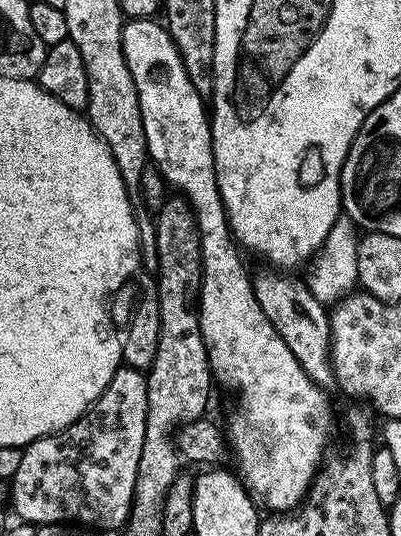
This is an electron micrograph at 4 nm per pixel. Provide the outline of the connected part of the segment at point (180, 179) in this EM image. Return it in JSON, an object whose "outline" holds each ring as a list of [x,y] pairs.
{"outline":[[[149,19],[147,21],[129,20],[125,24],[124,34],[122,35],[122,51],[126,55],[126,67],[130,67],[130,75],[134,79],[134,87],[138,91],[138,103],[142,111],[142,127],[146,131],[148,156],[151,164],[158,167],[158,171],[164,176],[167,184],[177,194],[182,195],[185,201],[191,204],[192,214],[196,216],[196,226],[200,232],[200,262],[202,263],[202,283],[200,284],[200,326],[202,327],[202,339],[206,343],[206,349],[208,350],[208,362],[212,368],[213,378],[219,384],[221,381],[226,388],[240,393],[240,402],[236,405],[236,414],[233,415],[232,422],[229,423],[228,427],[226,426],[228,432],[226,441],[230,446],[231,456],[236,456],[237,467],[235,466],[235,468],[238,470],[238,476],[243,481],[244,488],[248,490],[248,494],[253,497],[257,506],[264,508],[265,505],[268,511],[271,511],[273,514],[286,513],[295,509],[304,500],[304,496],[308,493],[308,486],[311,485],[313,477],[316,476],[316,470],[320,468],[326,456],[324,444],[327,443],[328,436],[332,433],[332,405],[328,402],[329,394],[317,387],[306,375],[306,371],[302,371],[298,359],[294,359],[294,355],[290,351],[290,347],[286,347],[282,335],[278,335],[278,331],[274,331],[274,327],[270,323],[270,319],[266,319],[262,307],[256,305],[256,296],[252,288],[250,288],[250,272],[248,273],[246,266],[240,265],[239,253],[242,253],[241,246],[237,244],[232,236],[232,228],[228,225],[228,218],[224,216],[222,195],[216,191],[216,168],[214,167],[214,155],[212,154],[212,127],[205,98],[201,97],[200,93],[194,87],[194,83],[190,83],[190,75],[186,75],[186,67],[182,67],[182,55],[178,55],[178,47],[174,43],[174,39],[168,33],[167,28],[161,22],[159,25],[158,22],[159,20],[156,19]]]}

